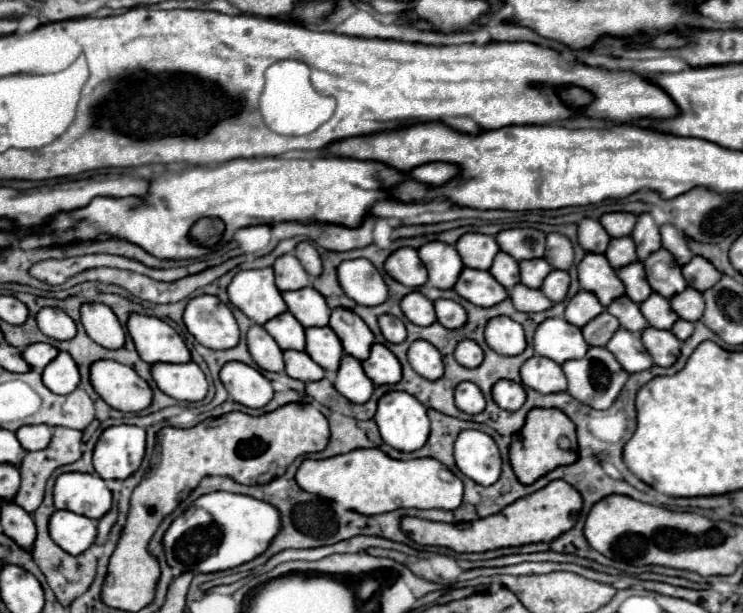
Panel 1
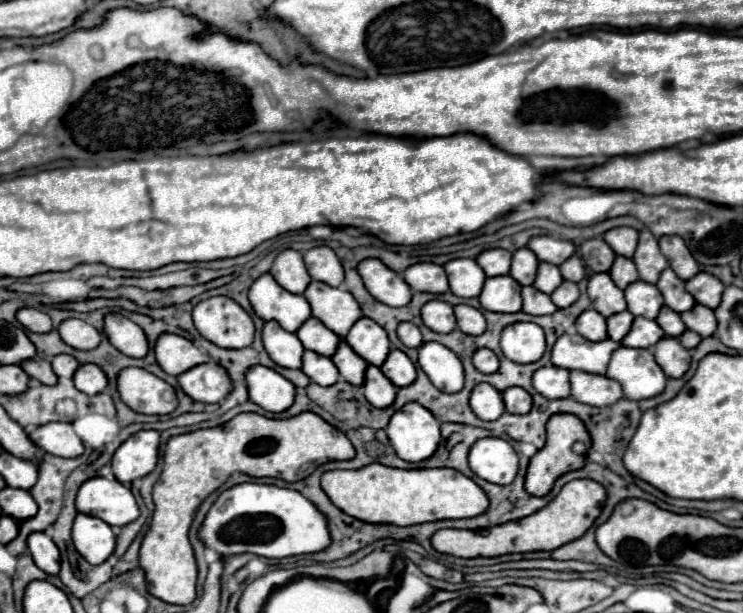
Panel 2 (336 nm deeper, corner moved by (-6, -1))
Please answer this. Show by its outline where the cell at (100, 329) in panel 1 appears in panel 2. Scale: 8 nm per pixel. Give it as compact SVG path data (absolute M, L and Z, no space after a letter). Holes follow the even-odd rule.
M121 314L105 316L105 334L109 336L109 342L113 342L113 346L117 346L117 350L121 350L125 356L143 358L149 352L145 332Z

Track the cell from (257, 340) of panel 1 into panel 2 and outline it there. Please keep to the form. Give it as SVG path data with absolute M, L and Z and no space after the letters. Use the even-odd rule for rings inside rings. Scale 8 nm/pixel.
M275 320L265 322L263 344L277 366L301 368L301 358L305 352L301 340L297 338L297 334L283 330Z

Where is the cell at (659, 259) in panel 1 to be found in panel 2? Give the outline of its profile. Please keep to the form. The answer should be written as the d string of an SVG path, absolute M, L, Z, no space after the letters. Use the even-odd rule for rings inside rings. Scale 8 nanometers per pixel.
M667 268L659 282L657 282L657 288L661 290L663 298L665 298L665 306L669 306L673 312L687 312L695 306L695 300L693 296L685 290L685 282L681 278L677 278L677 274Z

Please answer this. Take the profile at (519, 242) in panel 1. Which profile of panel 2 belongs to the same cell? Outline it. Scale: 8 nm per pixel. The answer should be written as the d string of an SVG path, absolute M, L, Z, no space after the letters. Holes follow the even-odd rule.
M535 236L535 238L531 238L527 248L533 250L541 262L549 262L555 266L559 266L567 258L575 256L579 250L579 246L575 242L559 240L553 236Z

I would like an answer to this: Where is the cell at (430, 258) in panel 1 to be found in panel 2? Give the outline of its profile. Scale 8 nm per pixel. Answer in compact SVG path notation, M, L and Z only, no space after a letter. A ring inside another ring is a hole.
M457 258L445 264L445 272L449 278L451 292L461 298L475 298L481 294L485 272L481 266L471 258Z

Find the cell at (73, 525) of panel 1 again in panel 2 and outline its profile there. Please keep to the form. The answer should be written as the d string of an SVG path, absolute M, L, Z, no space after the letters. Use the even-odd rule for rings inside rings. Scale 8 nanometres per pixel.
M77 514L73 522L73 542L89 564L103 564L115 550L113 528L89 514Z

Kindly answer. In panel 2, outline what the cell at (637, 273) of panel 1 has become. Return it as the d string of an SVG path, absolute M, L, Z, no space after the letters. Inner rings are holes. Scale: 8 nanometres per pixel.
M637 280L633 282L633 286L625 288L625 300L627 300L627 310L633 316L645 316L649 320L655 320L663 306L663 298L657 286L647 284L643 280Z

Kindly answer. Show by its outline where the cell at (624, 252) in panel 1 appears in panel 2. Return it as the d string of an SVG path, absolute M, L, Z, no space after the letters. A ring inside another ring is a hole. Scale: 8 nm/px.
M621 256L615 258L615 262L613 262L611 270L609 270L609 276L611 276L611 280L613 280L621 290L625 290L631 282L639 280L639 274L637 274L637 268L635 268L633 260L621 258Z

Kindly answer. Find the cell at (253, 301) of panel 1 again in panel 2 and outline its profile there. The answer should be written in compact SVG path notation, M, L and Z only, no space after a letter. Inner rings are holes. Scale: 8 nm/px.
M263 274L249 290L249 302L259 318L275 320L285 330L297 332L305 320L311 318L311 306L303 296L289 294L271 274Z

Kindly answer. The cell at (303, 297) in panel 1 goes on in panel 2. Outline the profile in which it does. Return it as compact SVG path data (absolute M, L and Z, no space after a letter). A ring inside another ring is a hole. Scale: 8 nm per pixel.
M311 282L303 294L313 306L313 316L325 322L335 334L345 334L363 316L359 302L345 288L333 288L325 282Z

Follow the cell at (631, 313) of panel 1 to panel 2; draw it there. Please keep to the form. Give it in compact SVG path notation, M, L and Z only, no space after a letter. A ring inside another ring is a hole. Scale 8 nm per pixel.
M635 318L631 332L621 340L621 344L623 344L623 346L629 346L629 348L651 348L651 346L655 346L663 336L665 336L665 334L663 334L661 326L657 326L655 320Z

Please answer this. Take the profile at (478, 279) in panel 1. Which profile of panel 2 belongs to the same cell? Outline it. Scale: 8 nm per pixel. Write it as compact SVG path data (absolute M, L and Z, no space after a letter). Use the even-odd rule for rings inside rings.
M497 276L485 280L485 290L479 302L491 312L519 312L521 310L521 284L511 276Z

